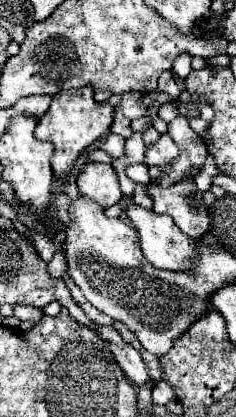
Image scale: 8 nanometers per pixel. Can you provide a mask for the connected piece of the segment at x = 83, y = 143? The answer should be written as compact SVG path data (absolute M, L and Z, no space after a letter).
M80 88L80 90L66 90L58 92L52 98L52 104L44 116L40 116L36 124L34 136L40 140L48 140L54 144L54 154L52 154L52 170L58 178L66 176L72 172L74 162L82 154L84 148L88 148L94 140L104 136L110 130L114 118L114 106L112 104L102 104L94 100L94 90L92 88Z

